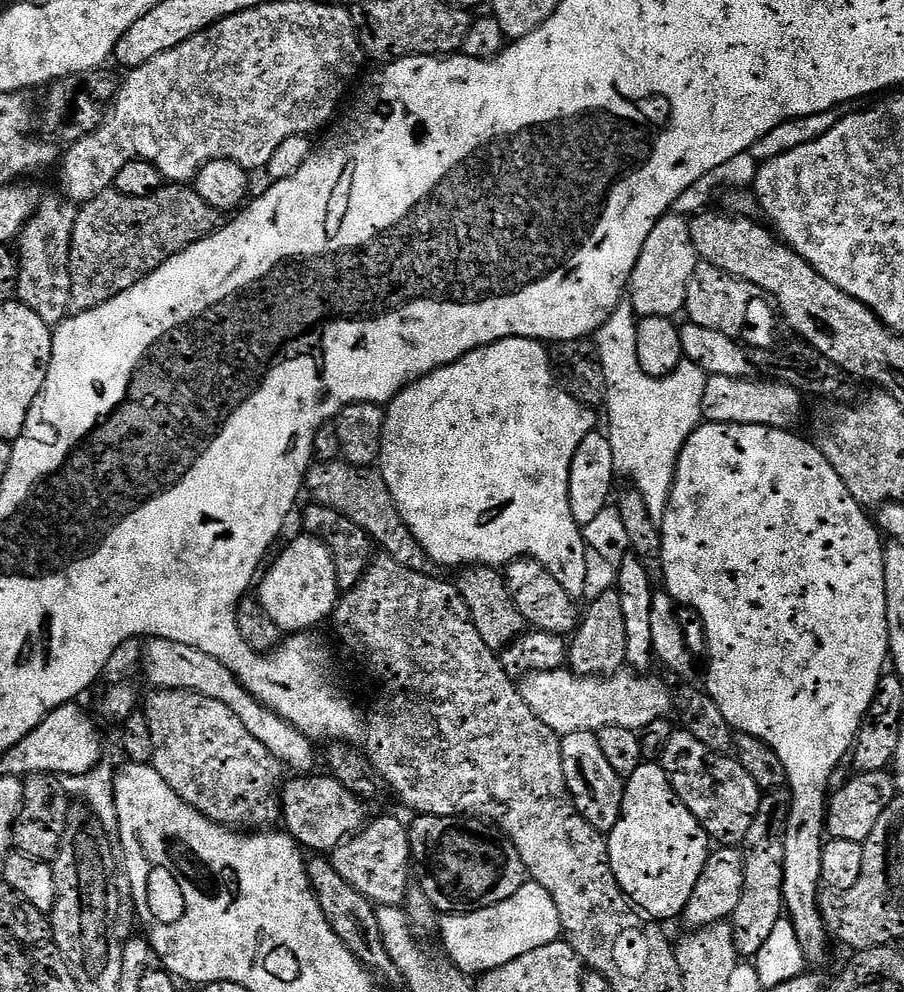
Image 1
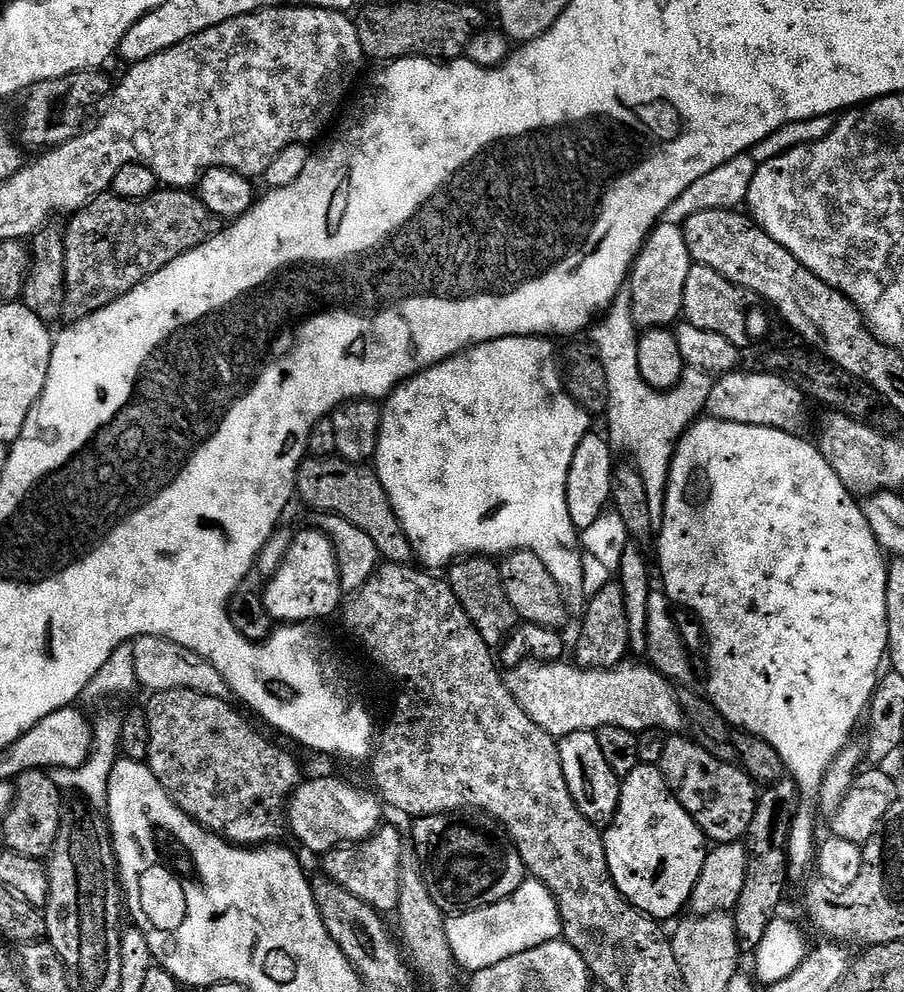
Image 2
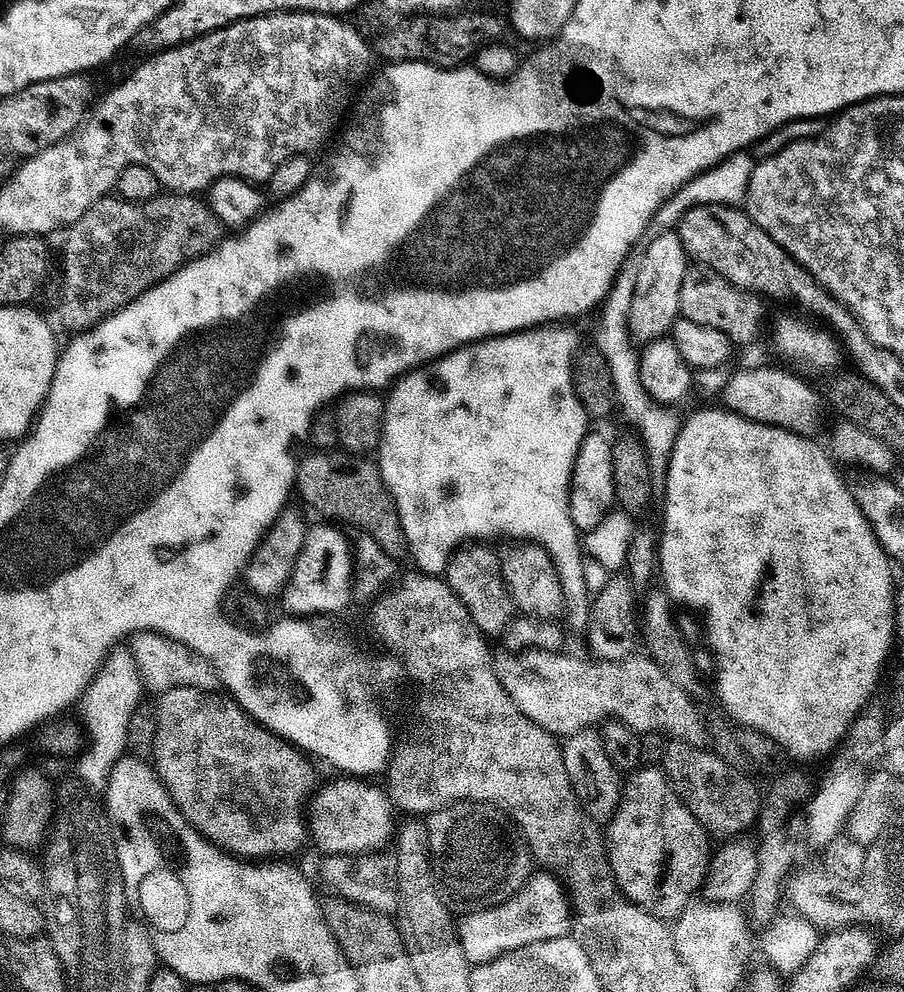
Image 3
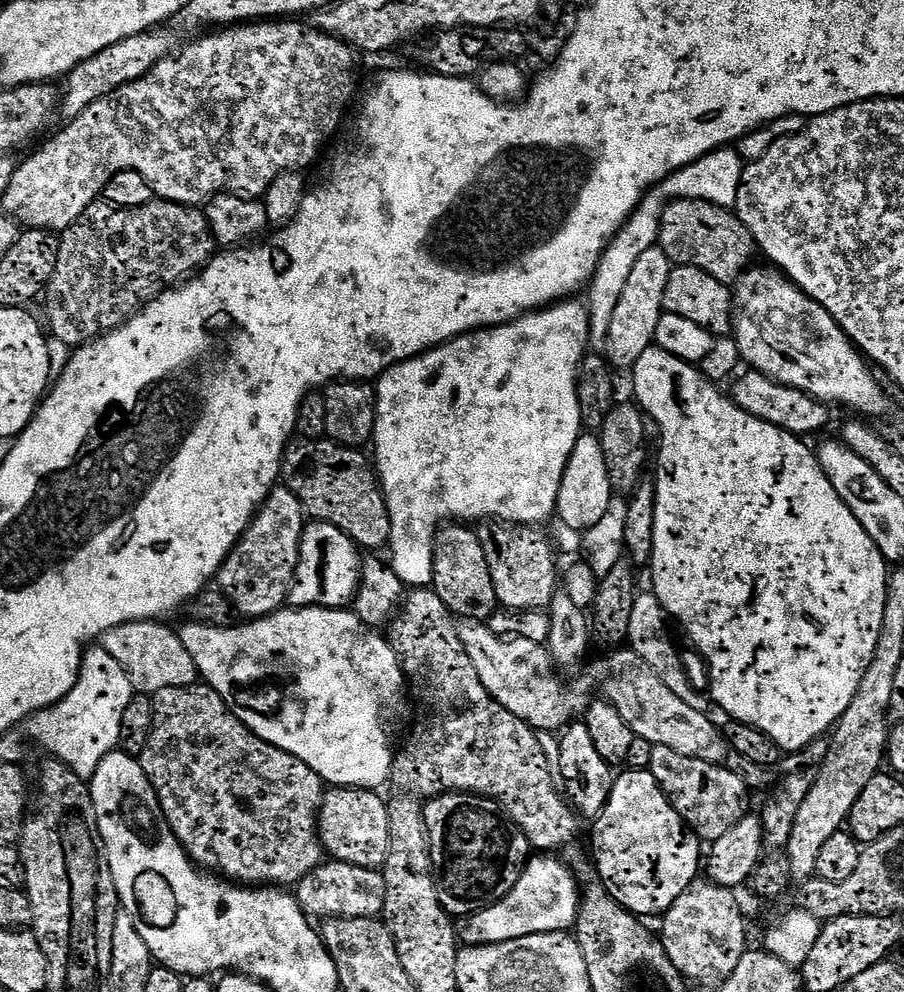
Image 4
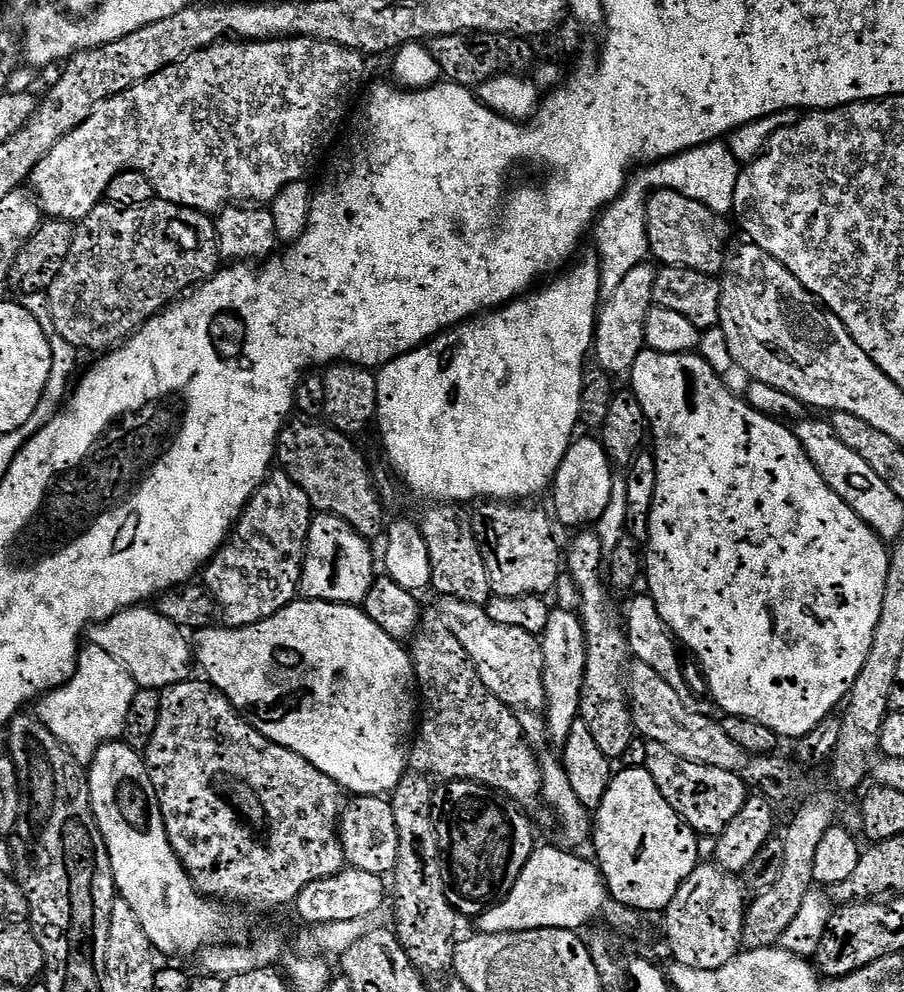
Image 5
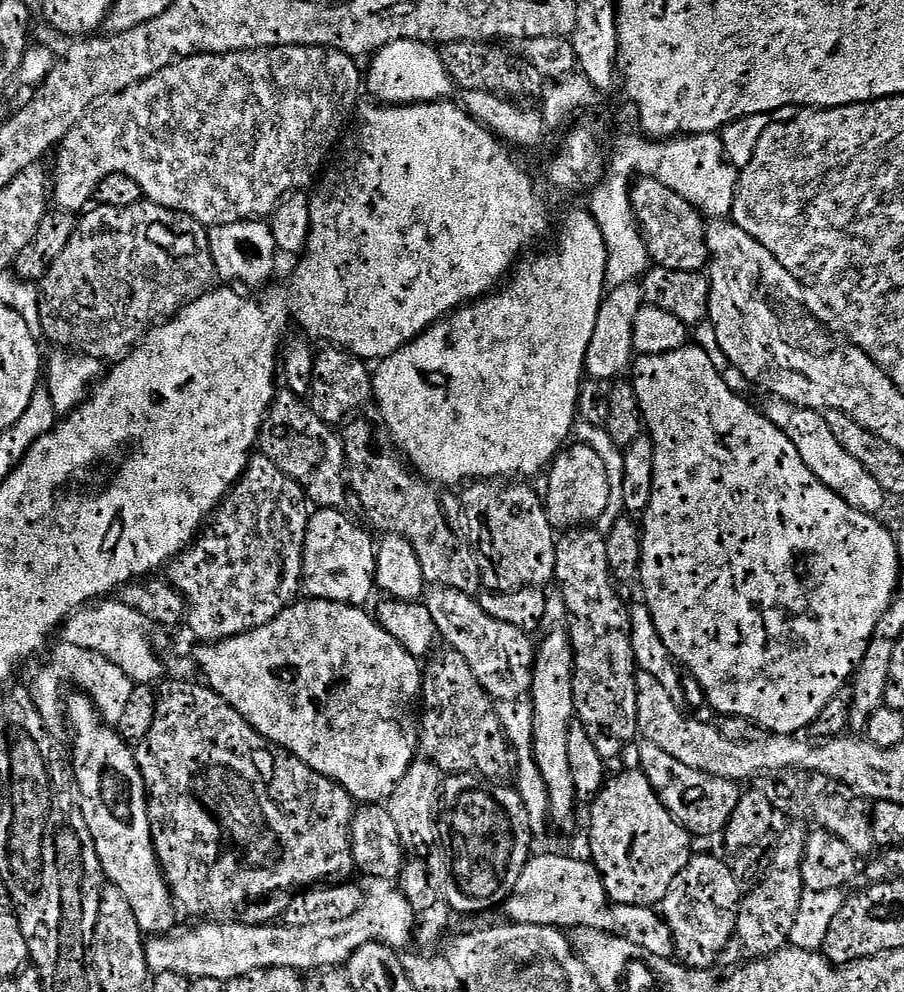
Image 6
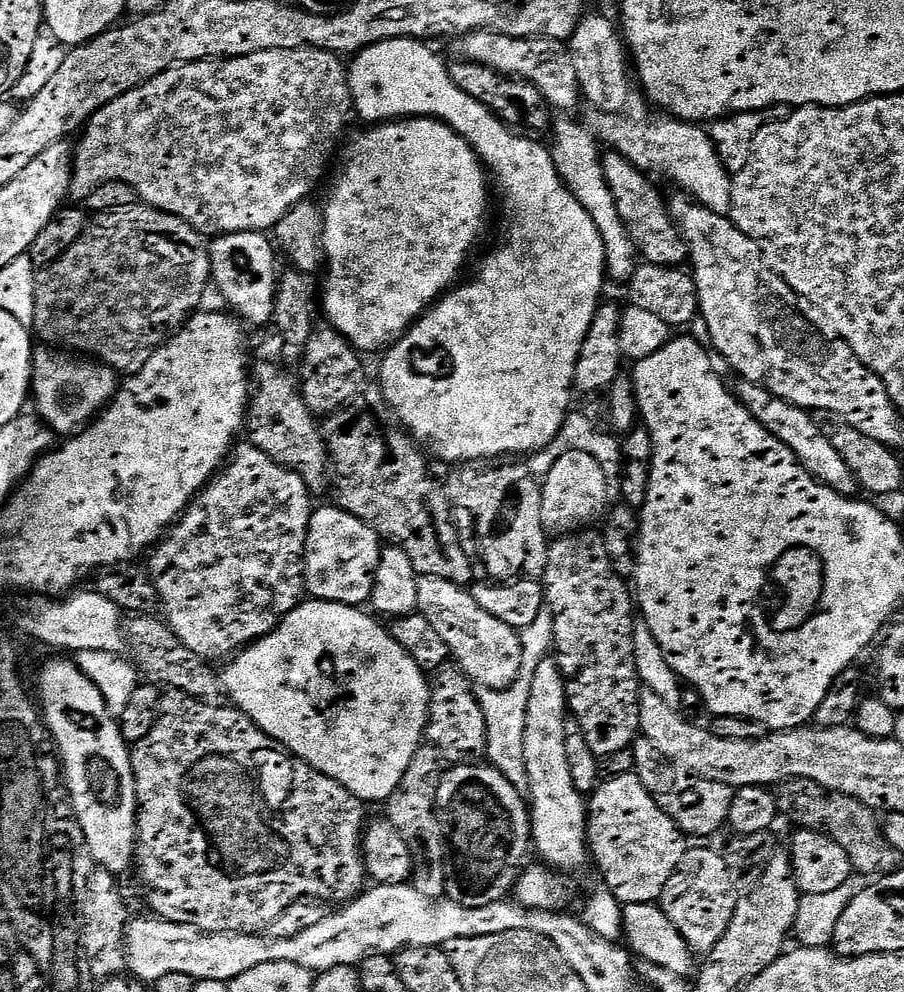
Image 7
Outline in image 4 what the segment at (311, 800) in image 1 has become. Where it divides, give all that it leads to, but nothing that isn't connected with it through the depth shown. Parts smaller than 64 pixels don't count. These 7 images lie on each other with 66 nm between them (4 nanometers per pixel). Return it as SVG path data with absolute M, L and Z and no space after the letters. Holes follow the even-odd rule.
M333 787L325 793L318 827L320 843L332 860L341 860L363 868L383 869L390 854L392 835L388 806L385 797L380 795L379 791L366 788Z

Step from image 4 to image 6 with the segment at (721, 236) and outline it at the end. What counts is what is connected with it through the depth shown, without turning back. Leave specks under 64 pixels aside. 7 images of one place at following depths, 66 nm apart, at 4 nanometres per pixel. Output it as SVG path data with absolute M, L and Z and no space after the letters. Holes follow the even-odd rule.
M646 176L632 184L632 215L640 225L649 261L655 267L683 272L704 272L709 267L706 220L686 198L678 198L674 190Z

